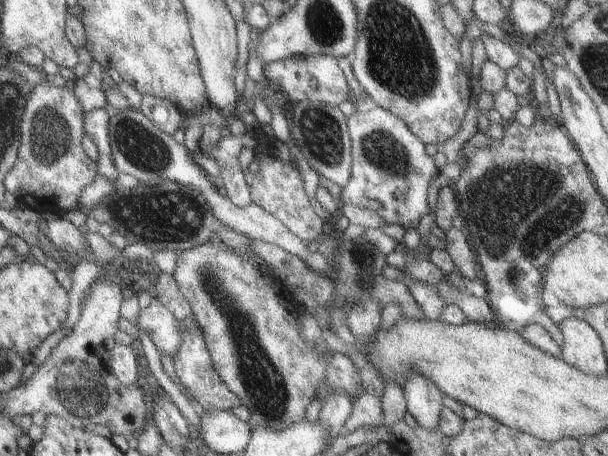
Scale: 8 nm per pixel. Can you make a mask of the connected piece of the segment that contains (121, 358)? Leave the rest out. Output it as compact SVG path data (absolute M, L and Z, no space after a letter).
M114 344L110 349L108 370L121 385L131 386L138 383L137 356L135 346Z

